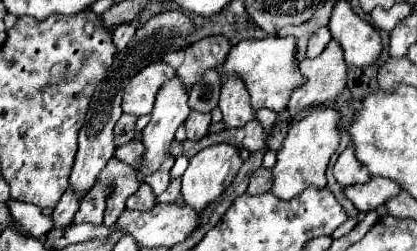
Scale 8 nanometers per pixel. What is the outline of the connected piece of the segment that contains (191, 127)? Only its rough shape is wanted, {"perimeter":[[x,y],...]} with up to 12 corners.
{"perimeter":[[192,111],[186,119],[190,141],[206,137],[210,113]]}

